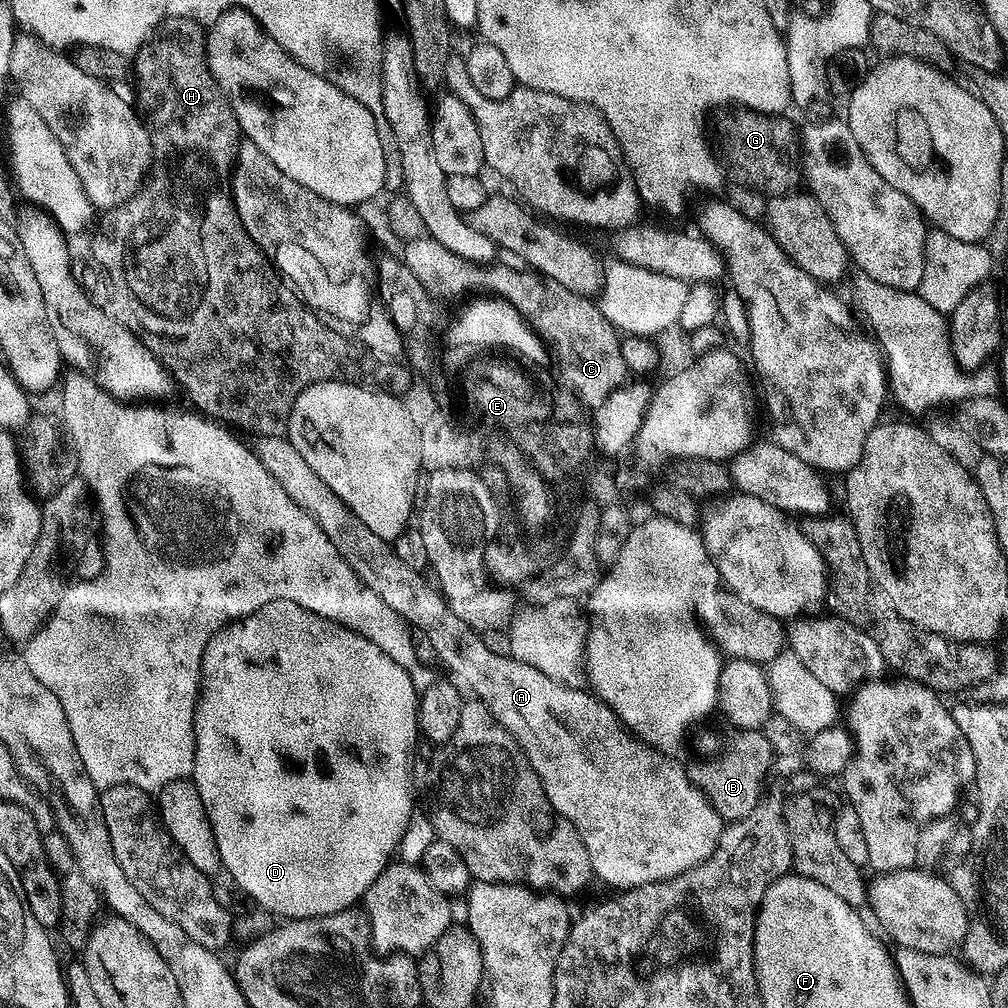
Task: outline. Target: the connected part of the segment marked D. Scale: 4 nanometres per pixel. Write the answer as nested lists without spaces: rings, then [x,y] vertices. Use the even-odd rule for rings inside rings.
[[[289,600],[266,602],[266,606],[254,610],[254,614],[218,630],[218,634],[214,634],[206,646],[200,674],[200,700],[196,703],[196,724],[192,728],[196,745],[190,779],[202,797],[202,806],[206,806],[206,818],[210,818],[214,842],[218,842],[223,871],[228,871],[229,878],[256,903],[253,905],[257,909],[276,918],[284,916],[280,918],[285,921],[329,916],[347,912],[359,905],[366,890],[374,886],[374,878],[378,878],[378,874],[382,874],[382,870],[393,863],[402,842],[402,834],[406,834],[406,826],[414,811],[412,751],[418,741],[418,693],[414,682],[410,682],[410,674],[406,674],[406,670],[402,670],[394,658],[386,658],[386,654],[382,654],[374,642]]]

